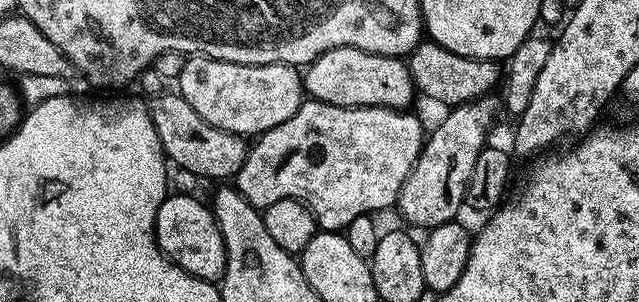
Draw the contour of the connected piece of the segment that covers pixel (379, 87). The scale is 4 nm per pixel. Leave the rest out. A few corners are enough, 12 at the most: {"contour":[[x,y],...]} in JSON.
{"contour":[[324,52],[304,71],[311,100],[406,109],[416,88],[393,55]]}

